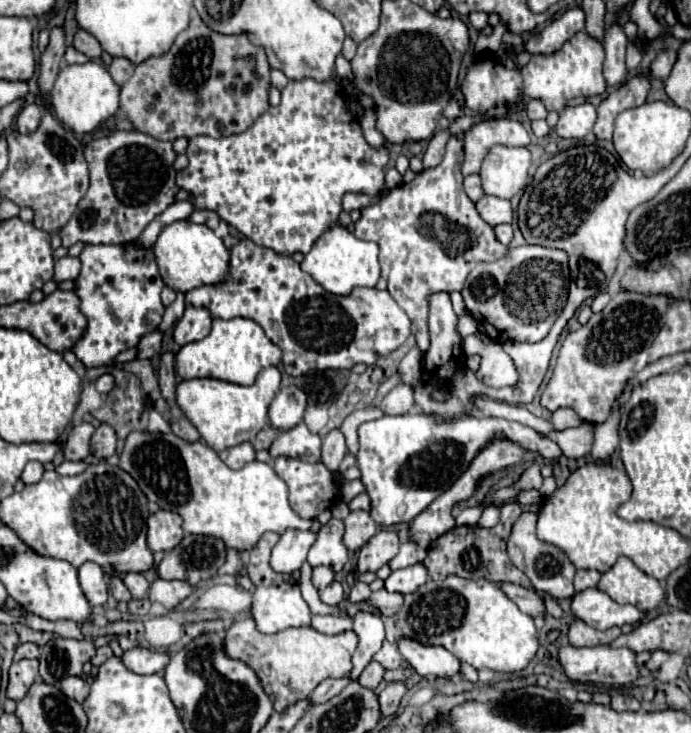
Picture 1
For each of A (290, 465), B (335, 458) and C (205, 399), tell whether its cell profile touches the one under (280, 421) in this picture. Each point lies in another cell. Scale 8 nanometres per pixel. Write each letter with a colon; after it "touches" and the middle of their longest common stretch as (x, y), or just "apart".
A: apart
B: apart
C: touches (270, 404)

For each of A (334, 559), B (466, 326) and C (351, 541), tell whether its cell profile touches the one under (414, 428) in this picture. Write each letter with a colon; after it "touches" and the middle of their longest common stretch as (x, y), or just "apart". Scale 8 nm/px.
A: apart
B: apart
C: touches (372, 520)

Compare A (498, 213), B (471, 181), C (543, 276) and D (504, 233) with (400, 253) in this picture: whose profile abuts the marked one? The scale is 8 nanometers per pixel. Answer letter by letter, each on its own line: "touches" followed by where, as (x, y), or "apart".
A: touches (481, 217)
B: touches (465, 193)
C: touches (482, 262)
D: touches (498, 239)

